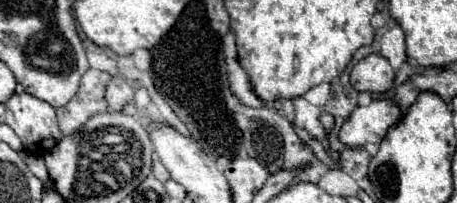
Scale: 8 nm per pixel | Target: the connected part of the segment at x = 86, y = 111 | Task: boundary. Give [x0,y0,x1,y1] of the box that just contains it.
[57,69,111,137]

